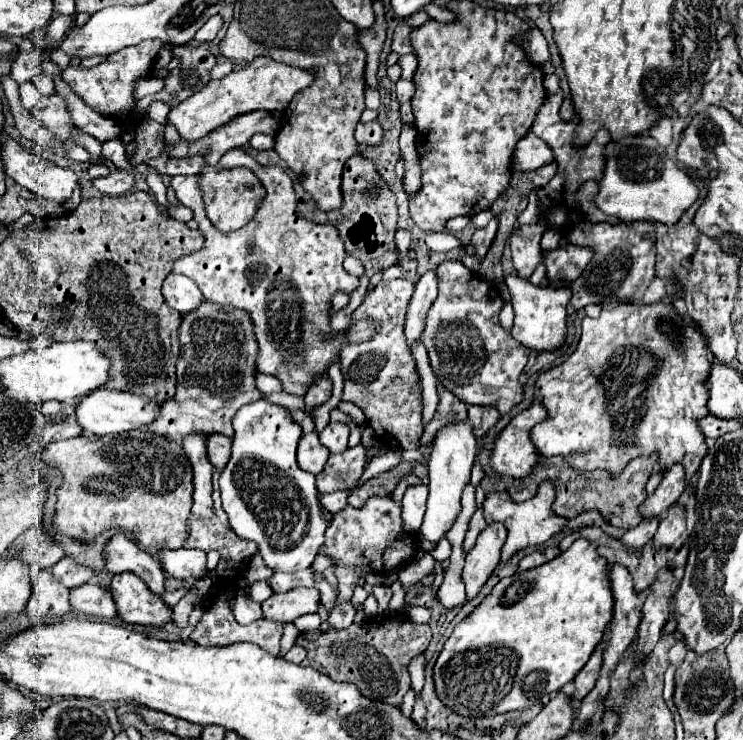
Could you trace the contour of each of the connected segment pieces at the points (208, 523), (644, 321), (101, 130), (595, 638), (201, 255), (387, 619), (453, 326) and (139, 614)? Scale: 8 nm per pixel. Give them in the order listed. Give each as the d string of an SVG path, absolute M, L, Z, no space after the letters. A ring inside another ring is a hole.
M214 490L214 516L210 520L192 518L186 546L200 548L204 552L218 550L222 558L230 558L236 570L234 580L242 576L250 556L256 552L254 542L244 542L242 538L236 538L236 534L232 534L228 526L228 516L224 514L224 508L220 502L220 490Z
M620 302L616 308L608 308L608 310L602 310L600 316L596 318L584 318L582 320L582 334L580 334L580 342L576 346L576 350L558 366L552 366L550 370L542 372L534 384L534 398L546 408L548 412L548 420L540 422L534 426L534 430L530 432L530 440L532 444L536 446L538 454L542 458L548 458L548 456L564 456L564 460L574 468L574 470L580 470L580 472L592 472L592 470L606 470L610 472L612 476L620 474L626 464L632 460L632 458L638 458L638 456L652 456L652 454L658 454L658 468L662 472L668 472L670 466L674 464L682 464L684 470L686 470L686 488L692 488L694 490L694 478L700 470L700 462L704 458L704 454L708 454L708 446L706 446L706 440L704 440L704 434L698 426L698 422L708 416L708 408L706 408L706 402L708 402L708 390L706 390L706 380L708 376L708 356L706 356L706 340L702 338L702 332L694 332L692 326L688 326L682 316L676 314L676 310L672 306L666 306L662 302L658 304L628 304L628 302ZM664 316L668 316L670 320L676 322L680 334L684 336L680 344L674 344L670 342L668 336L664 336L660 330L658 330L658 320L664 320Z
M42 60L42 68L48 70L46 74L52 74L56 80L56 92L68 102L68 114L72 114L72 120L76 126L80 126L86 134L98 138L100 142L106 142L114 136L118 136L118 126L112 118L106 118L102 114L96 114L90 106L84 106L84 100L80 96L76 96L70 86L62 80L62 70L50 62L50 60Z
M578 538L566 552L554 560L502 578L492 592L454 626L436 664L434 686L438 698L452 712L468 718L498 716L510 710L526 710L542 700L542 696L560 690L588 662L596 644L602 640L604 628L612 618L612 590L608 582L608 562L598 556L596 548Z
M244 146L228 150L220 166L250 168L268 194L246 226L234 232L222 232L206 218L196 176L172 176L170 186L178 200L194 212L198 230L206 238L202 250L176 260L174 272L194 280L210 302L248 310L260 346L256 360L258 372L276 374L286 392L304 396L312 378L324 372L342 348L342 338L330 338L328 308L332 294L338 290L350 294L358 286L358 278L342 268L346 252L338 230L330 224L320 226L298 218L292 180L282 168L260 166Z
M386 612L378 614L376 618L366 618L364 624L352 624L344 630L328 626L328 630L316 642L298 638L296 644L304 646L308 660L318 664L318 668L324 668L332 680L354 682L366 698L400 706L410 688L408 664L416 654L422 654L428 648L430 638L430 626L424 628L422 624L412 622L406 614Z
M442 262L436 268L436 274L438 274L438 298L432 310L428 310L424 334L420 338L428 350L432 370L438 382L446 390L456 394L462 402L478 406L494 406L500 410L500 414L506 414L514 404L522 400L520 374L528 360L528 348L516 342L512 334L500 326L498 312L502 308L502 298L482 278L470 272L462 262Z
M124 572L116 574L110 584L118 616L130 624L142 626L166 626L172 622L172 608L156 594L148 590L142 578Z

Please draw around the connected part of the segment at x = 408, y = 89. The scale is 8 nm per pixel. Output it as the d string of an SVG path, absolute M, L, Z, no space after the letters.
M400 79L396 83L397 99L400 103L411 101L415 93L415 85L413 80Z

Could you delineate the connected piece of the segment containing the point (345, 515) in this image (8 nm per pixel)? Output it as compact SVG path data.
M390 496L386 498L370 498L362 508L346 506L342 512L334 514L332 522L356 522L356 524L330 524L324 534L324 546L320 554L332 556L340 566L362 566L366 570L378 574L390 574L400 570L404 560L408 560L416 548L418 538L406 536L402 518L400 518L400 504L392 502Z

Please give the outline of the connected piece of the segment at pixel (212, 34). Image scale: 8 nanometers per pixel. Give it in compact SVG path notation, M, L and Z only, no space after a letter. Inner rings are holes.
M212 16L198 32L196 32L196 42L210 42L210 40L214 40L216 38L216 34L218 34L218 30L220 30L220 26L222 26L222 18L220 16Z

